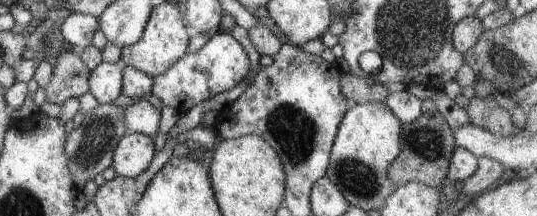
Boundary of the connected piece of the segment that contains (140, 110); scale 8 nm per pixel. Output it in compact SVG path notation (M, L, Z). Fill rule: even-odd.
M137 100L127 106L124 118L129 133L137 132L153 138L160 128L160 111L148 101Z

